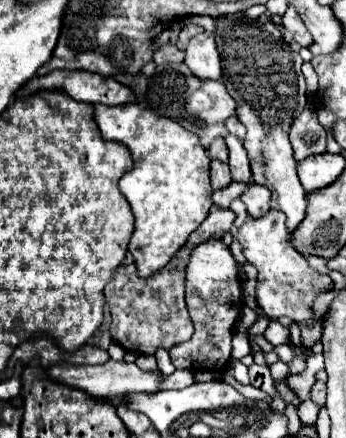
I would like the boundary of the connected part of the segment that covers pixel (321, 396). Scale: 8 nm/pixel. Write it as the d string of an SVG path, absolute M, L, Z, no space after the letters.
M315 382L311 386L311 394L309 394L311 402L315 402L319 408L323 408L325 404L325 382Z

